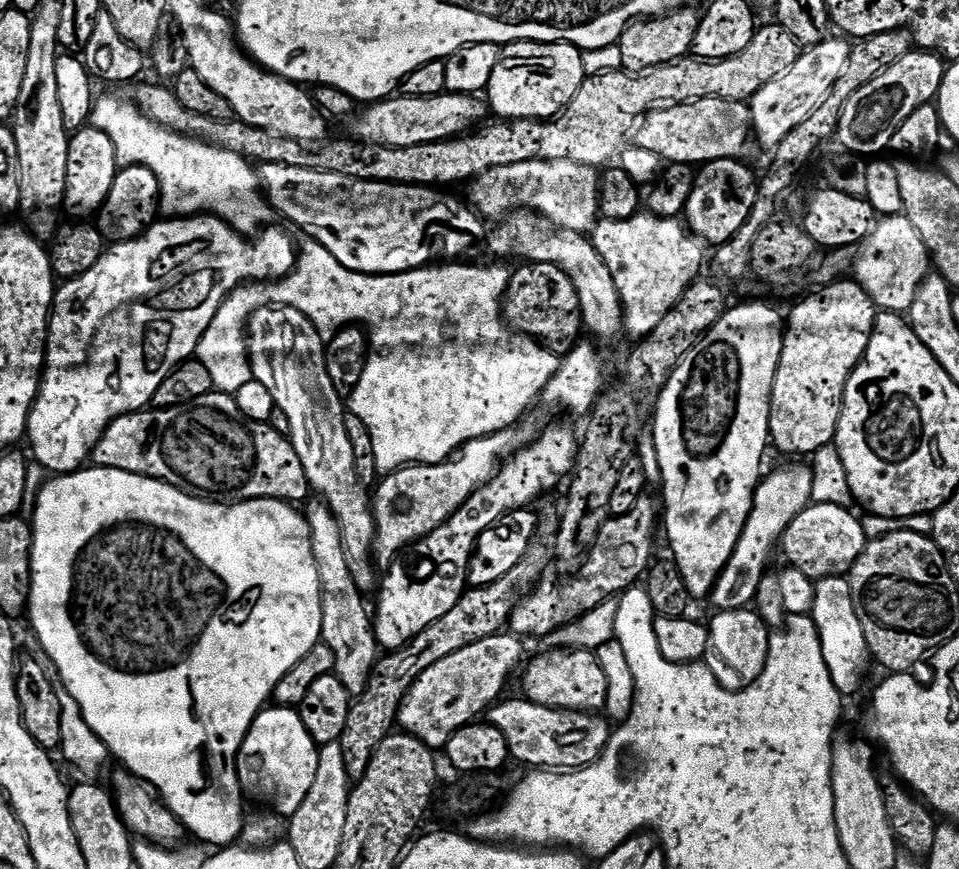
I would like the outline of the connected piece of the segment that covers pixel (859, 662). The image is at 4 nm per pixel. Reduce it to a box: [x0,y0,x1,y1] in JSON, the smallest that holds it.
[811,575,870,698]

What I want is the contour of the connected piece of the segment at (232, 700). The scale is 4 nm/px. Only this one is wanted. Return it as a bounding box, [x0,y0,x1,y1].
[26,466,322,845]

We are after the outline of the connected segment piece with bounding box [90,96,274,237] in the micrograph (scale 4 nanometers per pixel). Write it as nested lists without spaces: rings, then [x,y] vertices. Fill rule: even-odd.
[[[104,96],[95,101],[92,106],[92,118],[90,121],[91,127],[102,130],[106,135],[110,137],[110,142],[114,142],[116,147],[116,162],[120,168],[129,168],[135,164],[141,164],[146,166],[150,170],[154,170],[154,174],[158,178],[158,186],[160,187],[160,212],[168,218],[187,218],[189,216],[195,216],[197,214],[207,214],[210,216],[216,216],[219,220],[224,220],[230,225],[235,232],[239,232],[240,235],[251,237],[253,234],[259,233],[265,226],[273,223],[272,216],[274,217],[274,209],[268,202],[268,197],[264,195],[260,187],[260,177],[257,169],[253,167],[249,161],[244,157],[231,152],[226,148],[219,148],[216,144],[207,143],[195,136],[185,136],[183,132],[174,132],[170,128],[163,128],[158,122],[154,122],[149,116],[145,116],[135,103],[131,99],[123,100],[120,96]]]

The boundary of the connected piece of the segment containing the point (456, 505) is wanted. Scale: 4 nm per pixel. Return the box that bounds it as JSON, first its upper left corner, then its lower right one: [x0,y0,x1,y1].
[374,427,528,565]

